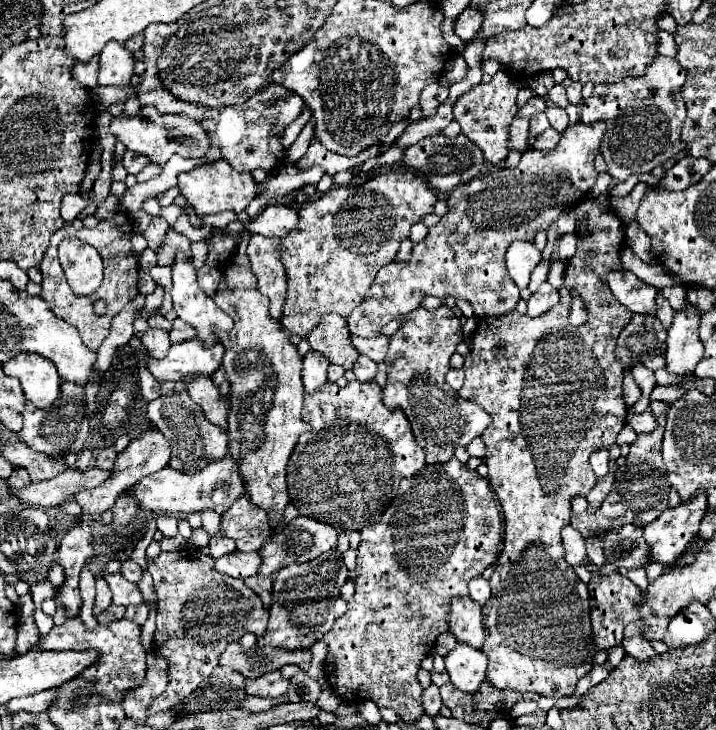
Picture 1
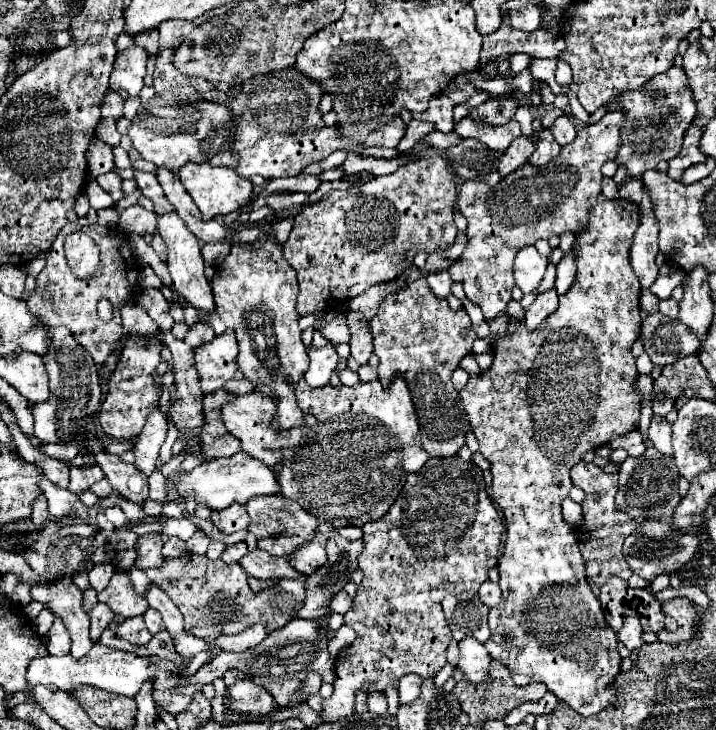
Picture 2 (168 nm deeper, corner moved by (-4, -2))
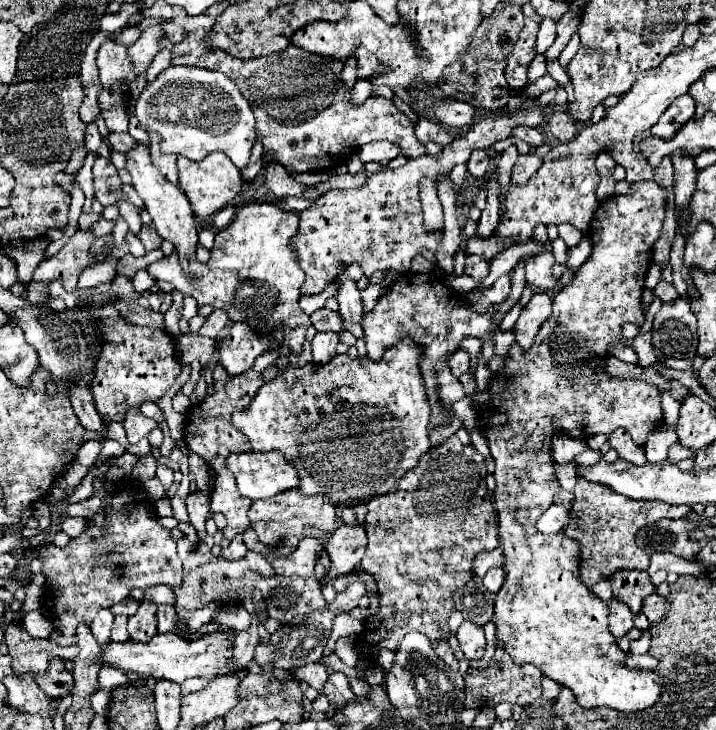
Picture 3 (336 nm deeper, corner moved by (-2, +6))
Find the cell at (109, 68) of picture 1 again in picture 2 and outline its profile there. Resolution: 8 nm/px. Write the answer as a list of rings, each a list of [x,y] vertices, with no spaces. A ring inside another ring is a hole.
[[[129,46],[127,50],[119,52],[113,64],[109,88],[111,90],[125,90],[129,96],[137,96],[143,88],[143,78],[147,70],[147,56],[149,52],[141,46]]]

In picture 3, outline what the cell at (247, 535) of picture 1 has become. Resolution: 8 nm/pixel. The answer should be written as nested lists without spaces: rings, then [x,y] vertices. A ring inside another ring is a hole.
[[[293,488],[287,492],[279,492],[273,498],[253,500],[249,508],[249,520],[259,536],[259,542],[263,542],[265,546],[295,548],[305,538],[307,526],[319,528],[323,532],[335,530],[335,506],[321,496],[303,496],[299,490]]]

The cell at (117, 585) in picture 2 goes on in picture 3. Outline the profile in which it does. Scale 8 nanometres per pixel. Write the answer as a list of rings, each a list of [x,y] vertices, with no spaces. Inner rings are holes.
[[[127,598],[127,600],[121,600],[119,604],[113,604],[111,612],[113,614],[123,614],[123,616],[131,616],[135,610],[139,608],[139,602],[133,600],[133,598]]]

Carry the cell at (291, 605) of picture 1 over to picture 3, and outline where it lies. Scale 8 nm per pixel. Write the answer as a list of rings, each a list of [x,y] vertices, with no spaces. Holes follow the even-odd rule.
[[[361,524],[339,526],[325,544],[331,566],[329,566],[327,574],[321,578],[321,584],[323,586],[331,584],[335,578],[355,570],[365,556],[365,546],[367,546],[367,536],[365,536],[365,528]]]

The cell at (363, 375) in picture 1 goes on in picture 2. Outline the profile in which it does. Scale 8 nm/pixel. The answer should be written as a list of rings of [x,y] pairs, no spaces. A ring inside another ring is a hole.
[[[349,312],[347,314],[347,326],[351,332],[351,356],[363,366],[367,364],[371,352],[373,352],[373,336],[371,336],[371,326],[365,316],[359,316],[359,312]]]

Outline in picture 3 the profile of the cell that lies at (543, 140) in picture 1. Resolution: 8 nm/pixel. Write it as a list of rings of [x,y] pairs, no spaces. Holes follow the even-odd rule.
[[[535,152],[523,154],[523,156],[517,160],[515,168],[513,168],[513,176],[511,176],[513,184],[525,184],[525,182],[541,168],[541,164],[543,164],[543,160],[541,160]]]

